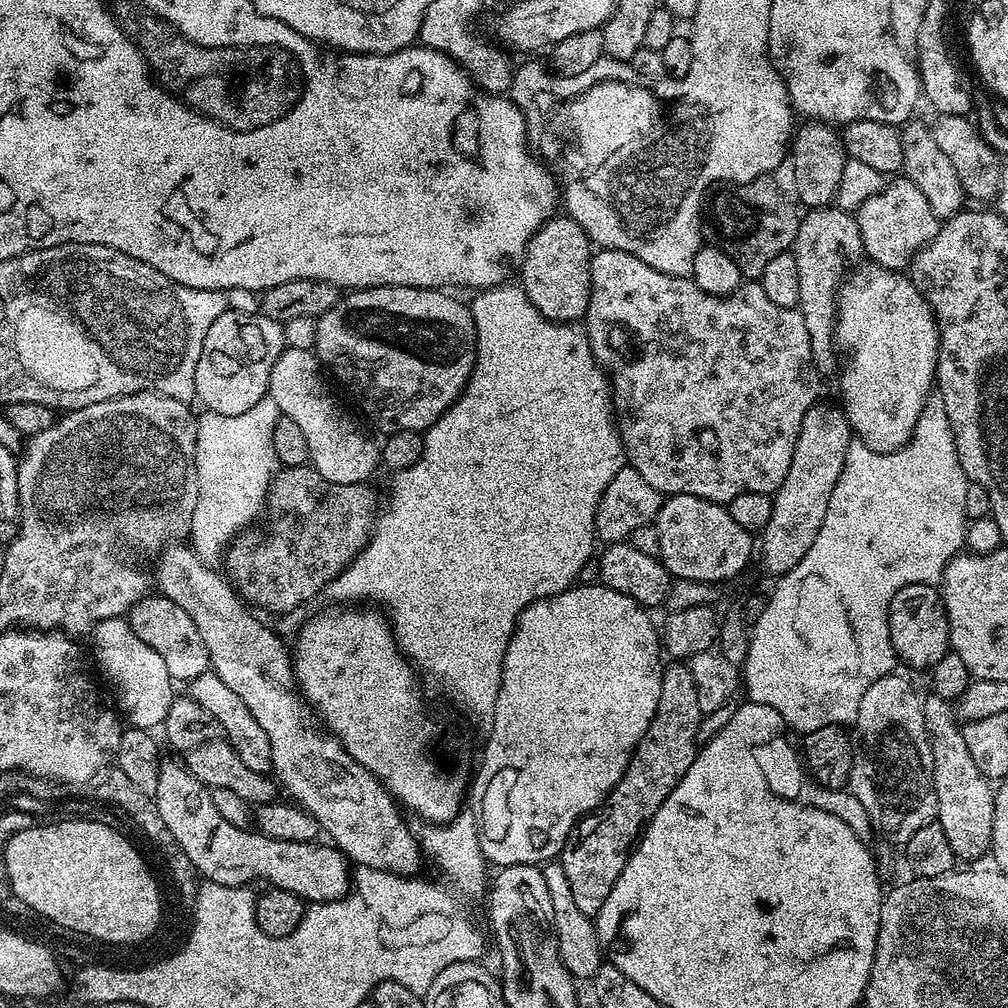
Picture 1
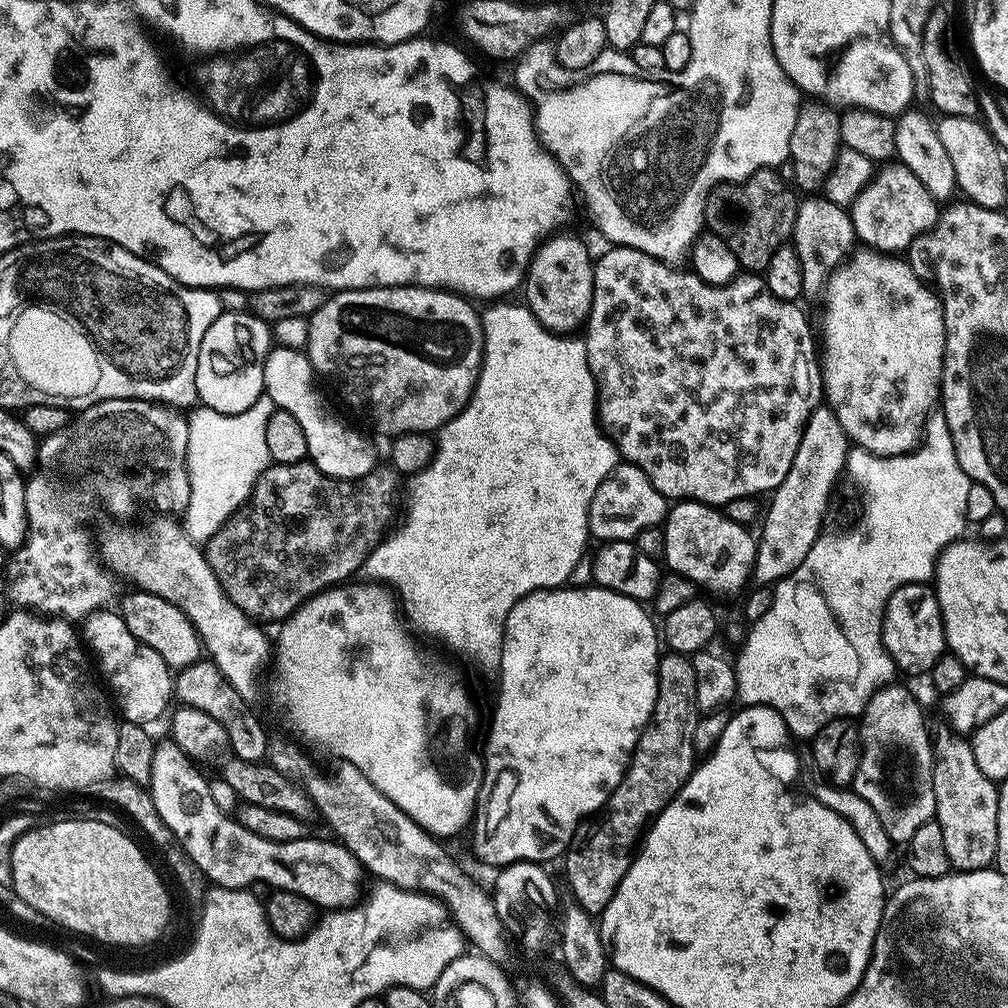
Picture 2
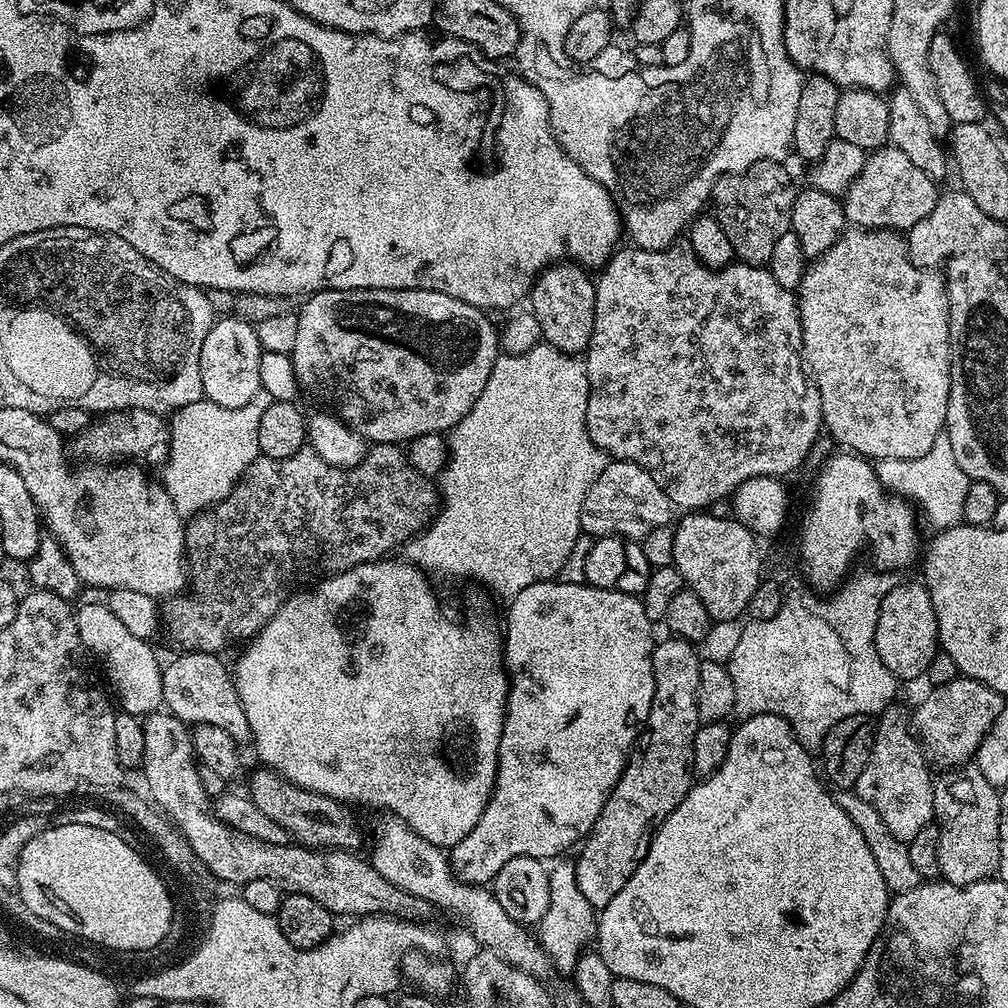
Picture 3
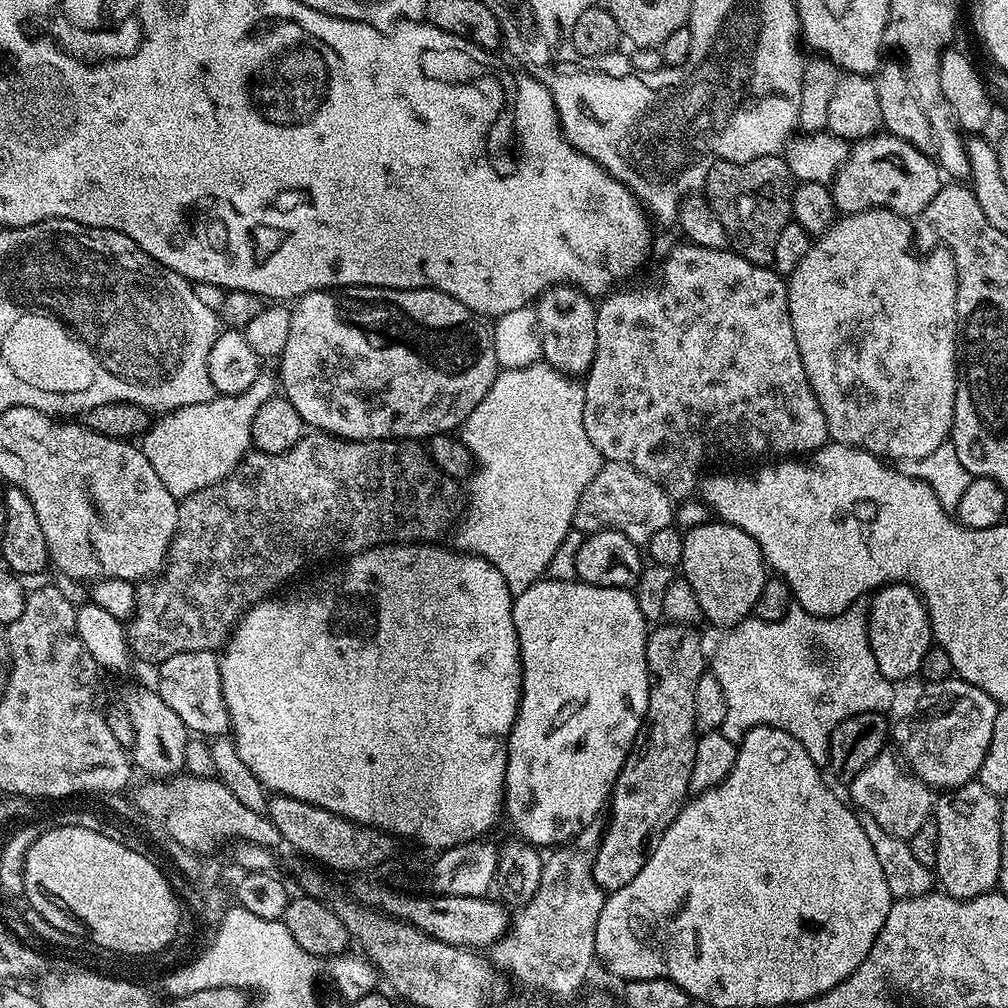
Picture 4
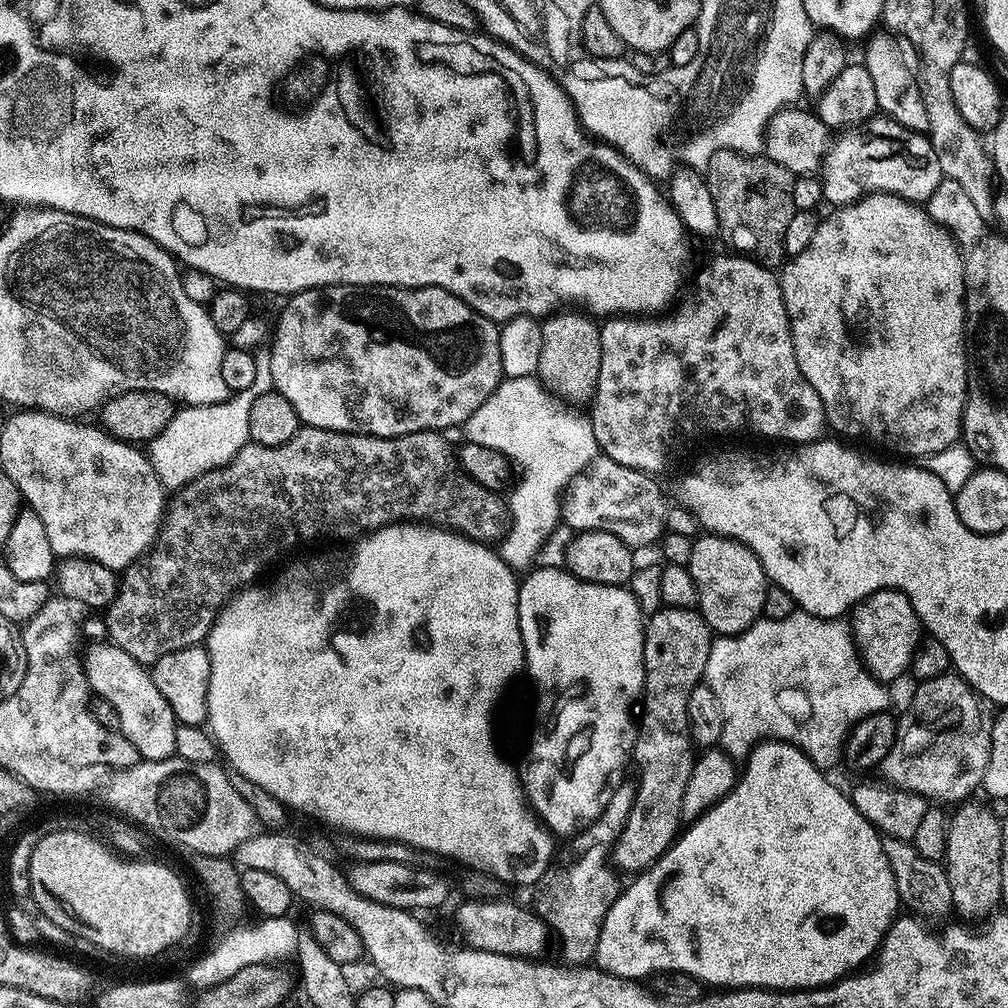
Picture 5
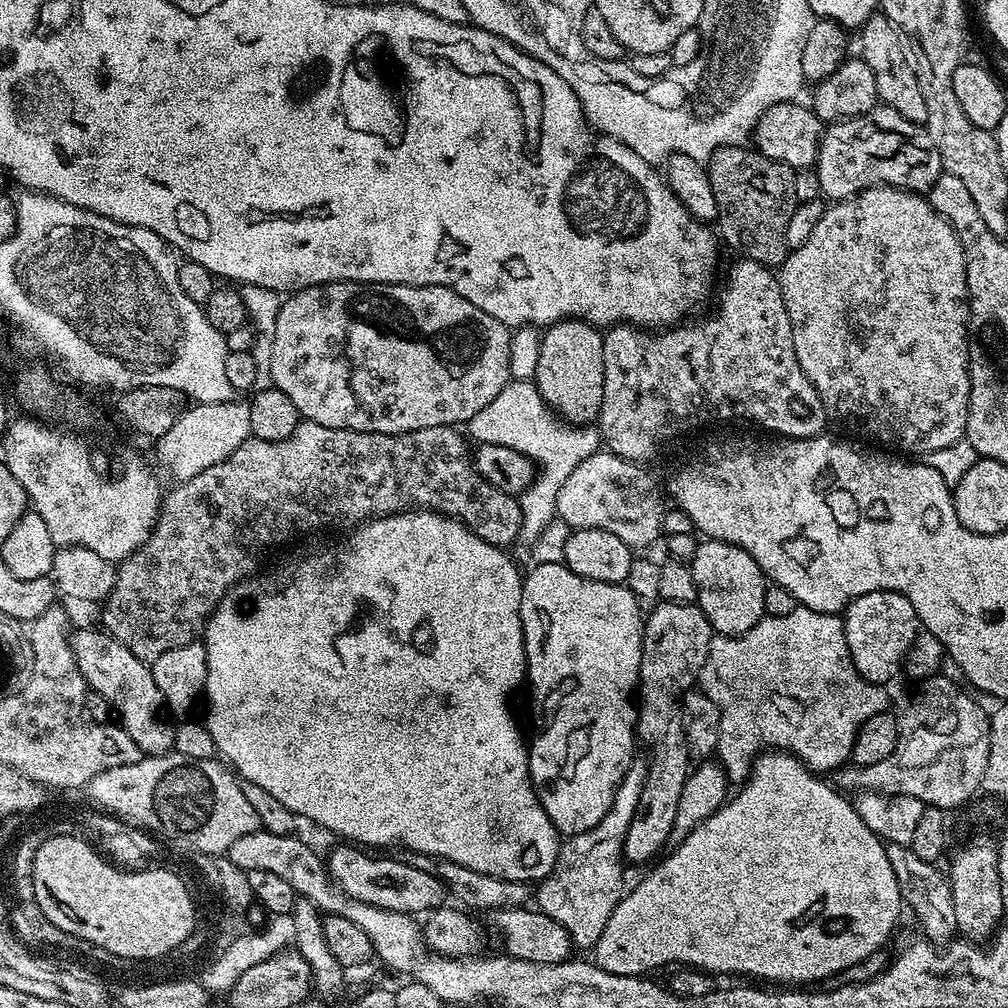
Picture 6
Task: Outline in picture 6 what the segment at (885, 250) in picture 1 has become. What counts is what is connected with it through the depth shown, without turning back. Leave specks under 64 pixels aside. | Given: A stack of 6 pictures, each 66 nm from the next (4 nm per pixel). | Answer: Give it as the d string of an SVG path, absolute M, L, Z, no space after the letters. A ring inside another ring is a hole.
M877 106L866 114L849 120L838 120L829 123L820 137L820 149L814 165L821 183L821 193L829 201L846 200L861 192L863 188L875 188L877 184L888 184L891 188L904 188L908 192L927 193L932 184L939 178L942 165L938 150L934 150L934 138L930 138L923 123L904 118L898 110Z

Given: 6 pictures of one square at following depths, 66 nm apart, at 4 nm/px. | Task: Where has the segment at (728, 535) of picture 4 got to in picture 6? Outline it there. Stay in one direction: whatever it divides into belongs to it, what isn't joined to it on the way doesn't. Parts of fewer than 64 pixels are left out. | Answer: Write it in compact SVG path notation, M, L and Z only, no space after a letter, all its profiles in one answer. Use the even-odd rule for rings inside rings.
M701 539L696 545L696 553L690 562L694 586L695 603L706 614L713 633L721 636L741 636L751 630L759 620L763 620L766 590L769 581L764 572L737 544L727 544L721 540Z

